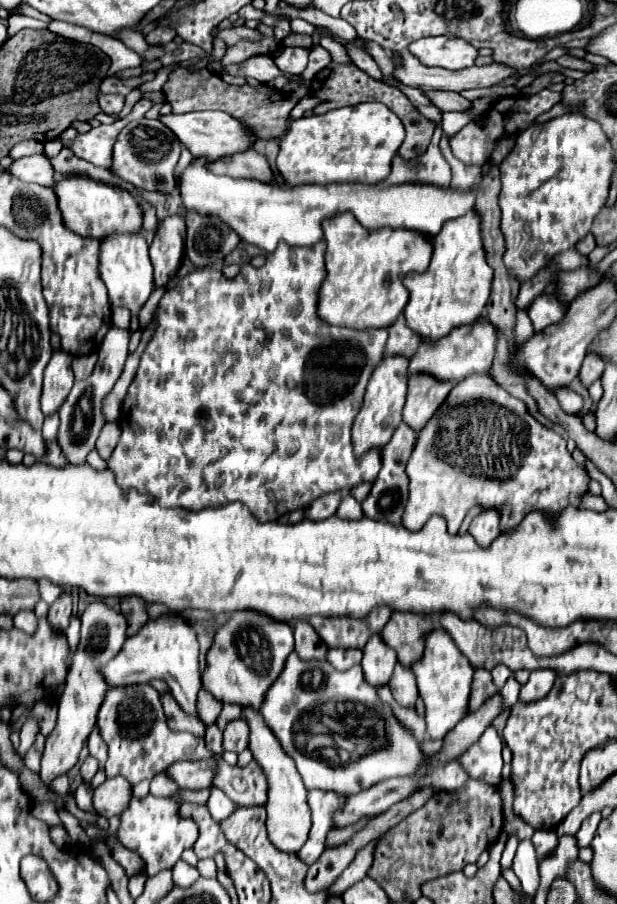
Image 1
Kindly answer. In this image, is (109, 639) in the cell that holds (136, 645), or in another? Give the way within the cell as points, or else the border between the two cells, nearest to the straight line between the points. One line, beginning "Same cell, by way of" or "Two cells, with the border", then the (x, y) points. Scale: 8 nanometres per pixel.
Two cells, with the border (110, 687), (108, 682), (105, 682), (105, 677), (101, 674), (100, 667), (108, 664), (116, 657), (128, 637)

